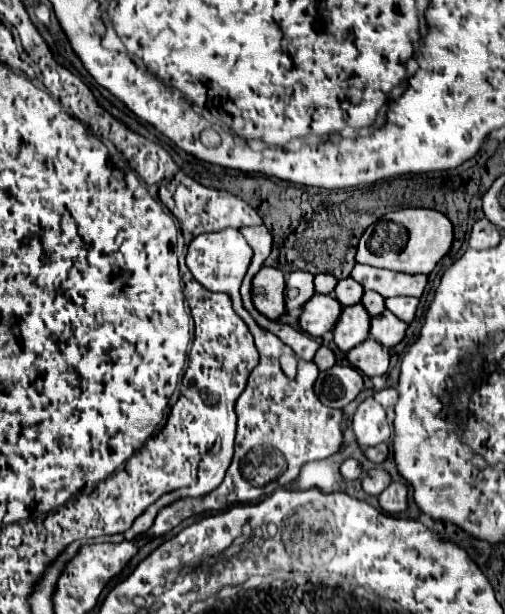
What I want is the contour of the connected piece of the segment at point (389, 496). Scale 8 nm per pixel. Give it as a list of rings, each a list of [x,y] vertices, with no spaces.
[[[391,482],[387,490],[379,494],[379,504],[387,514],[401,514],[409,504],[409,486],[405,482]]]

